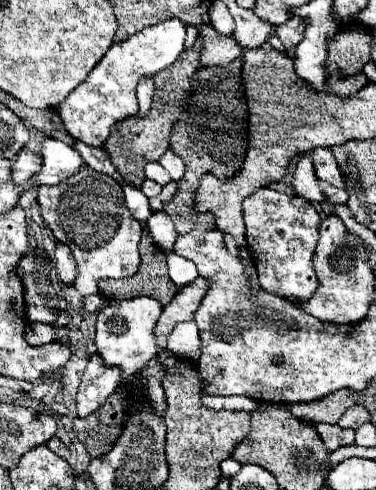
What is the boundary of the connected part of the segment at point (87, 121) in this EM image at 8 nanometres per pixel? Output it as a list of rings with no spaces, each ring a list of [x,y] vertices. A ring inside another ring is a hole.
[[[169,18],[155,26],[143,28],[125,42],[113,44],[111,50],[101,58],[101,62],[89,72],[89,76],[63,100],[57,104],[57,112],[65,124],[65,130],[89,146],[103,146],[109,128],[137,114],[137,96],[135,86],[143,74],[157,74],[159,70],[171,66],[185,48],[185,24],[179,18]]]

